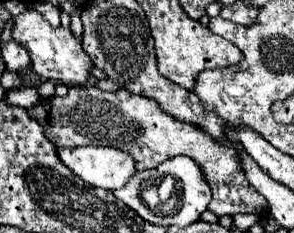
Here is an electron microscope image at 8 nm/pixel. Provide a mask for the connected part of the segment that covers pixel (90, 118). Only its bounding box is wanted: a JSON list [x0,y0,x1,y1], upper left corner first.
[28,85,266,217]

